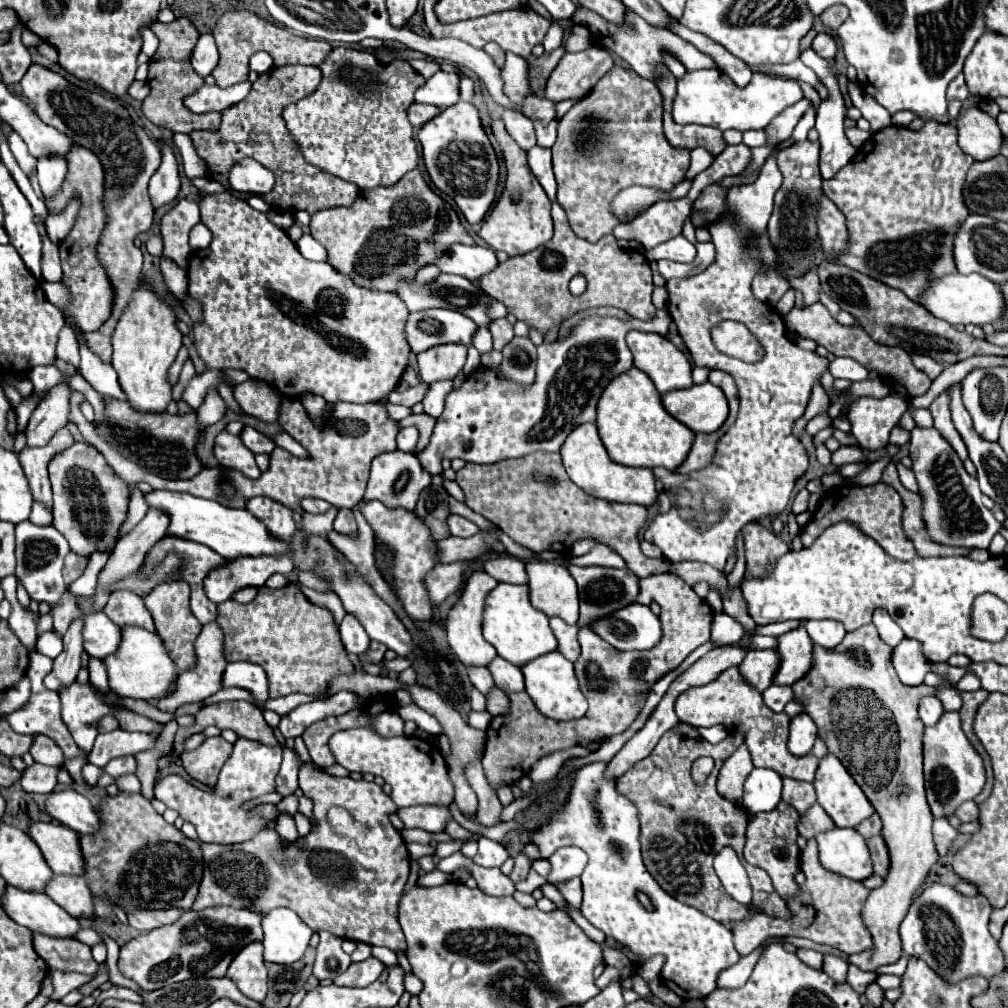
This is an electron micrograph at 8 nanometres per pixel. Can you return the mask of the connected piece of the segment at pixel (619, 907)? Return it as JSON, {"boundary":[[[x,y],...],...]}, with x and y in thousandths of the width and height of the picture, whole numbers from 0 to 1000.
{"boundary":[[[583,757],[569,769],[567,787],[563,791],[563,797],[558,805],[552,807],[548,814],[538,816],[534,826],[530,828],[530,836],[536,840],[536,850],[548,848],[554,840],[560,838],[571,838],[583,846],[583,858],[577,866],[577,882],[579,882],[579,894],[577,894],[577,906],[579,910],[599,924],[603,930],[609,930],[613,936],[623,939],[631,949],[637,953],[647,951],[649,947],[659,947],[659,959],[657,959],[657,973],[663,981],[667,981],[677,991],[694,991],[704,987],[710,981],[710,969],[718,961],[718,957],[728,957],[734,947],[728,941],[728,928],[724,926],[724,920],[696,908],[692,902],[683,900],[669,890],[665,890],[651,872],[641,864],[635,848],[635,814],[631,801],[617,791],[609,775],[603,775],[599,771],[601,757]]]}

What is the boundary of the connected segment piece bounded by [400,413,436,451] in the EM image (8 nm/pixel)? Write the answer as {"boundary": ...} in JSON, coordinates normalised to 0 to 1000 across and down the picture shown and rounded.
{"boundary":[[[415,410],[415,412],[403,414],[397,418],[397,424],[405,424],[405,422],[411,422],[417,428],[417,438],[413,441],[413,447],[415,447],[415,445],[421,445],[425,441],[425,436],[427,436],[429,426],[433,422],[433,414],[429,414],[425,410]]]}

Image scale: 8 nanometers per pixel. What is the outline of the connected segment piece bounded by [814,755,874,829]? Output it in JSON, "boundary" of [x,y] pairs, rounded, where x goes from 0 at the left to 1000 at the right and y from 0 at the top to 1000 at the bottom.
{"boundary":[[[819,749],[813,755],[813,761],[812,761],[810,773],[808,773],[808,781],[812,787],[812,797],[827,813],[827,816],[831,820],[847,822],[847,820],[851,820],[851,816],[855,816],[855,813],[861,813],[867,807],[867,801],[863,799],[861,791],[855,787],[851,777],[843,771],[843,767],[837,763],[837,759],[827,749]]]}

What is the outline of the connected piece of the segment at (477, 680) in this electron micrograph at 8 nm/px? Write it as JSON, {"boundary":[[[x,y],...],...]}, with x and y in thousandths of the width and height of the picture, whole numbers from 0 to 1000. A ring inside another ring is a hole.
{"boundary":[[[468,662],[464,664],[464,670],[466,670],[466,676],[468,680],[478,688],[478,689],[484,689],[492,680],[486,672],[486,666],[482,662]]]}

